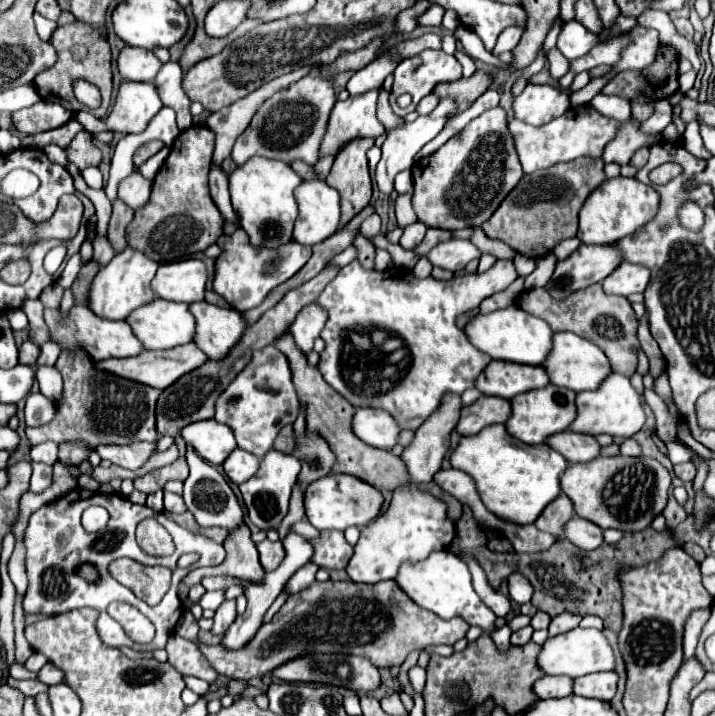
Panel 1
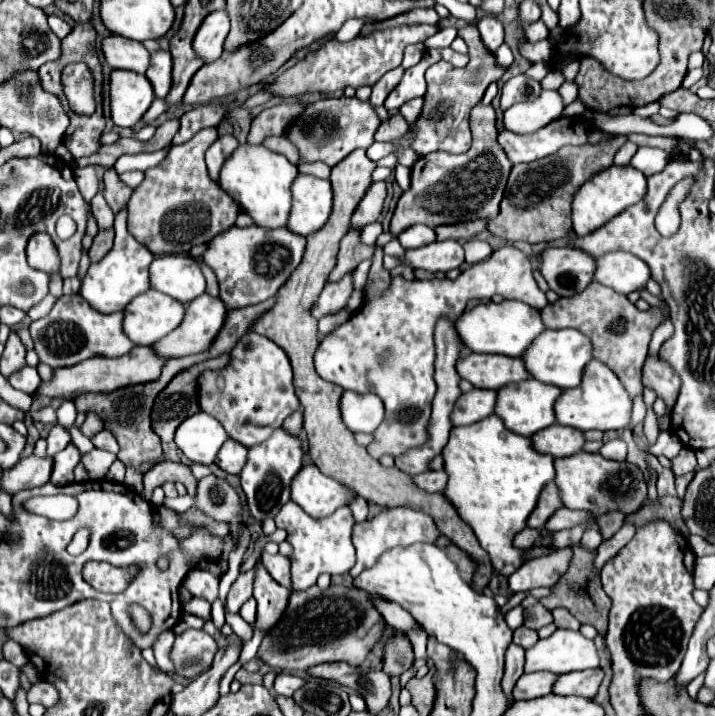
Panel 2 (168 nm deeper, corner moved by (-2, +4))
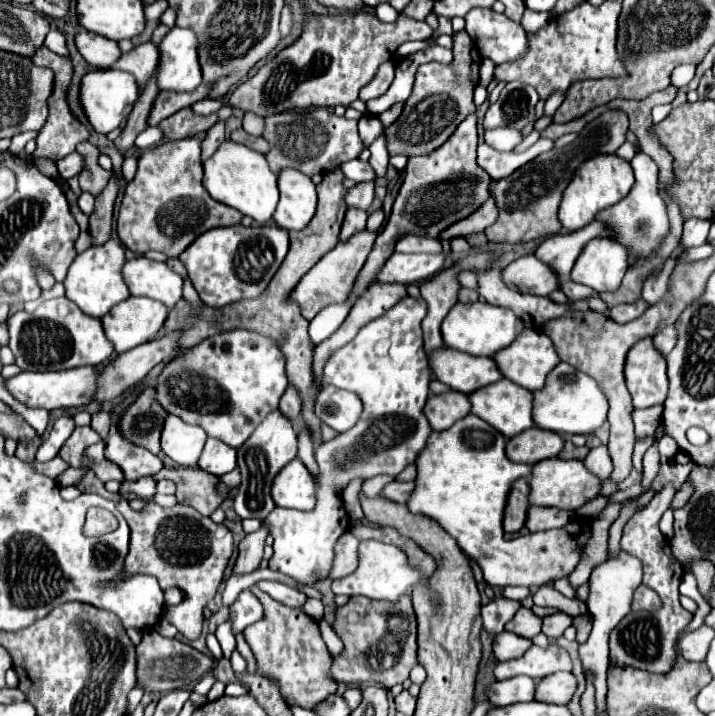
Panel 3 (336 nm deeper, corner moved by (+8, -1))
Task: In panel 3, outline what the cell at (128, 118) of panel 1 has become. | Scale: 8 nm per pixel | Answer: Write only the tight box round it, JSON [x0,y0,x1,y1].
[80,69,138,133]

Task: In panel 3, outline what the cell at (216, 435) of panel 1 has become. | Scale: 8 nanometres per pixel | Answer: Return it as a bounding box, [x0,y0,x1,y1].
[162,415,208,467]

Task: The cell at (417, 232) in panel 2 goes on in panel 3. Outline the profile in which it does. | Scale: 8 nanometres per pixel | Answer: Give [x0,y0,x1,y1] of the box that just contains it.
[396,235,442,253]

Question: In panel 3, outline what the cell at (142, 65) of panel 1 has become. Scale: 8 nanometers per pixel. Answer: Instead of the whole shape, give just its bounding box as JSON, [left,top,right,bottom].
[76,31,122,69]

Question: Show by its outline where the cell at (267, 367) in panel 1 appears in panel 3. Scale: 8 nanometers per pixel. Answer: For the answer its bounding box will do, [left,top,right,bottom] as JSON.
[156,329,288,449]

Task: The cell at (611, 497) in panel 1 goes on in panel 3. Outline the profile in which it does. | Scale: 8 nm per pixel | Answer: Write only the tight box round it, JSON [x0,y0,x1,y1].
[530,459,602,511]

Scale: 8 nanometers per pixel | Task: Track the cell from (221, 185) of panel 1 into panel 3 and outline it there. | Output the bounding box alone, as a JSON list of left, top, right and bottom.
[202,123,224,161]

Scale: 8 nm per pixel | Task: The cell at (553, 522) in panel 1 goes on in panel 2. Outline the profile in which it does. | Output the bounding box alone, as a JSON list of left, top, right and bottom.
[528,482,562,528]

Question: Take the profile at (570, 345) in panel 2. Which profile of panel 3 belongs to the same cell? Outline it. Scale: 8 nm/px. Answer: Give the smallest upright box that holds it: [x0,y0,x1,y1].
[494,329,562,391]

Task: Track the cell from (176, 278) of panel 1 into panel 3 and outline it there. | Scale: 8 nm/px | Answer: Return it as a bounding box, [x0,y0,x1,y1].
[122,257,184,309]

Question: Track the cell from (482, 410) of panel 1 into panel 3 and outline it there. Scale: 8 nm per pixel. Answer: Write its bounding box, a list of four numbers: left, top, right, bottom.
[424,391,470,431]

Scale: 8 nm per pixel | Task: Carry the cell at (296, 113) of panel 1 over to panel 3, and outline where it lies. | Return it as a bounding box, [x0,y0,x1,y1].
[242,113,264,137]

